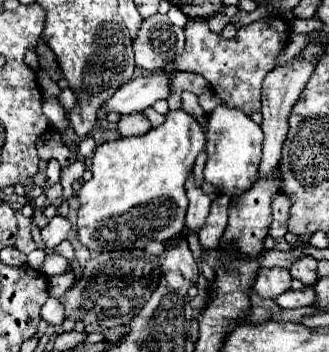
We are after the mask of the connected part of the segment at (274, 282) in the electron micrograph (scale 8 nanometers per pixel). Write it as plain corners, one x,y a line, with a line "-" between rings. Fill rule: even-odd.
260,268
252,284
252,290
260,298
276,298
290,288
290,282
292,278
286,268

